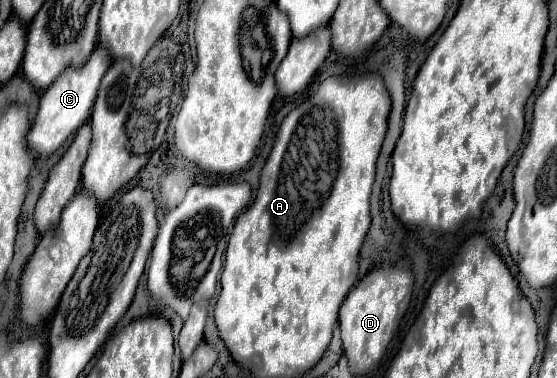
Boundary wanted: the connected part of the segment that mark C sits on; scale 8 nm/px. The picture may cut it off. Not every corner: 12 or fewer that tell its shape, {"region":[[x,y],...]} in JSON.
{"region":[[98,45],[40,99],[28,149],[50,157],[88,121],[112,59]]}

